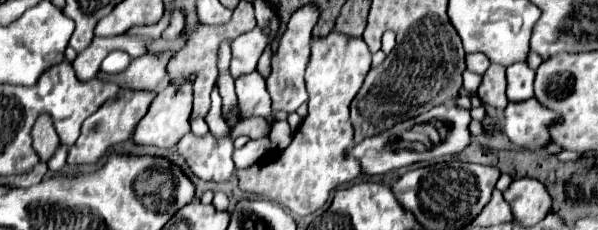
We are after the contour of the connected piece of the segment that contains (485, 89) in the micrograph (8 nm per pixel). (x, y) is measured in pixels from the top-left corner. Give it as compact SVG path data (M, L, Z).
M492 64L484 72L484 80L478 88L478 96L480 96L482 102L494 106L496 110L504 110L504 106L508 104L508 98L506 98L506 68L504 66Z

